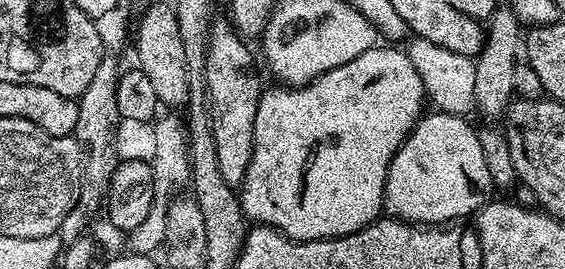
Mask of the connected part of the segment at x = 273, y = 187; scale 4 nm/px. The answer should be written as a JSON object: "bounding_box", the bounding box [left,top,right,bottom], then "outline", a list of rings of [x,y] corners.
{"bounding_box":[238,47,425,242],"outline":[[[382,47],[370,49],[341,67],[333,67],[333,71],[325,71],[325,75],[313,79],[310,85],[275,87],[279,89],[264,88],[263,93],[259,96],[259,106],[257,107],[253,155],[247,168],[247,177],[244,178],[241,192],[238,194],[239,207],[243,210],[243,216],[247,218],[248,222],[269,225],[294,242],[325,241],[328,237],[353,235],[366,225],[370,225],[384,212],[383,192],[387,182],[389,163],[393,159],[393,155],[403,146],[403,141],[415,128],[415,124],[419,122],[420,116],[424,112],[425,94],[421,75],[417,75],[413,63],[409,63],[406,52],[399,47],[383,48],[387,49],[382,49]]]}

